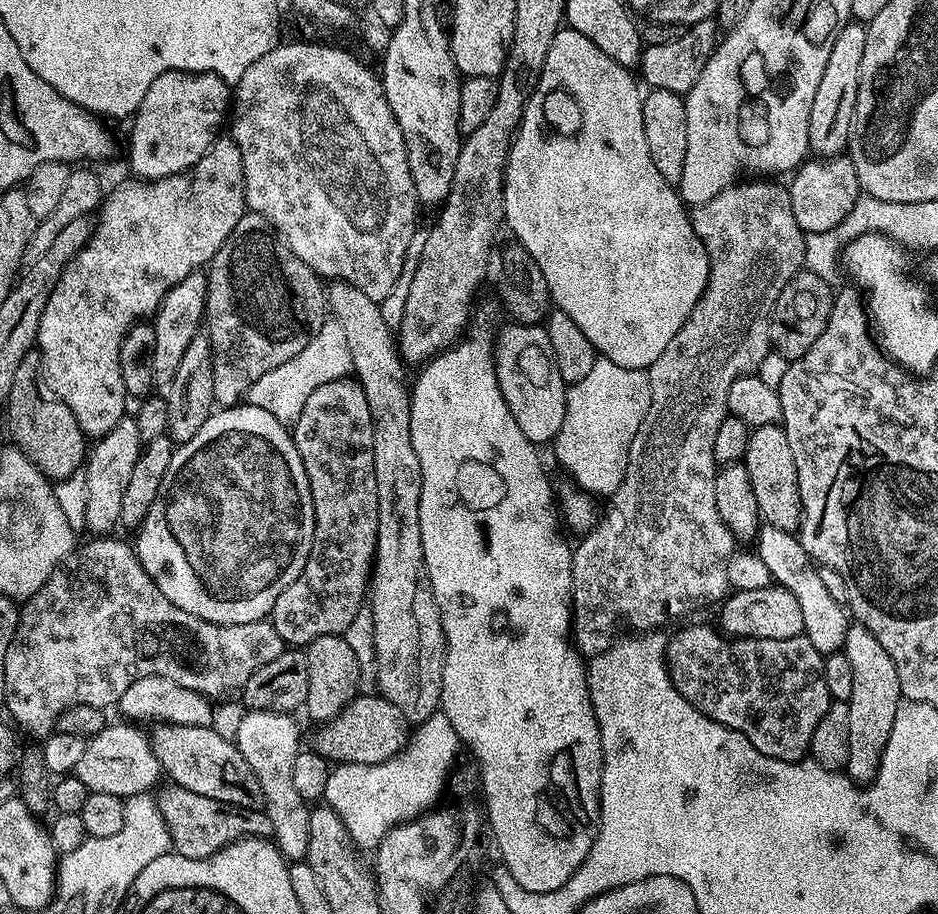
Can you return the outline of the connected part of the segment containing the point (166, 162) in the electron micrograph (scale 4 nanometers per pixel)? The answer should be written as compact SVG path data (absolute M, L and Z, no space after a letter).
M168 71L150 84L146 97L135 113L130 136L130 164L139 179L157 180L160 177L189 171L204 157L214 145L220 124L232 100L231 87L213 72Z

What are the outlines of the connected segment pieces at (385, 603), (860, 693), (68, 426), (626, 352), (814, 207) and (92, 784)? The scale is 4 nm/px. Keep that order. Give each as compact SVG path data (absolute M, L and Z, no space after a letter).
M426 558L377 559L370 577L370 608L371 604L372 648L376 651L379 695L388 700L409 725L418 725L440 707L445 649L440 611L434 602Z
M853 623L845 636L843 654L850 658L854 669L854 690L846 701L850 710L850 758L846 775L853 785L868 786L875 780L886 742L890 742L890 730L894 730L894 718L898 714L902 697L898 670L882 644L862 625Z
M35 351L24 355L18 374L14 374L14 386L6 401L8 407L8 436L26 459L47 476L49 481L71 479L81 471L86 460L86 437L60 400L42 391L42 381L37 372L38 356Z
M561 27L560 33L556 35L554 42L550 46L550 54L546 54L546 66L542 70L542 78L532 92L528 105L524 108L524 121L521 122L520 130L516 133L516 139L512 142L512 150L508 155L508 165L504 168L504 224L507 231L509 228L517 236L513 237L518 241L520 247L528 251L530 258L534 258L534 262L538 262L538 270L542 270L542 274L546 278L546 286L552 296L552 304L559 311L570 314L571 320L582 329L582 334L586 334L586 338L590 338L590 342L596 347L597 353L603 359L614 362L617 366L647 370L651 368L654 361L658 358L658 354L662 354L662 350L666 350L666 346L670 346L674 334L678 334L678 330L682 330L686 318L690 318L694 306L699 302L702 293L704 293L704 286L707 280L707 256L704 245L700 243L696 236L696 231L692 229L692 217L684 201L681 200L679 191L670 182L666 182L666 178L662 178L662 174L658 174L658 170L654 166L654 158L650 158L650 146L646 146L646 130L642 126L642 102L644 101L644 96L642 91L640 92L641 85L638 80L638 85L636 85L636 80L632 75L633 73L629 69L623 68L618 62L614 62L614 58L602 54L602 50L598 50L598 46L594 46L594 42L590 42L590 38L582 38L582 34L578 34L573 28Z
M820 158L809 159L795 169L792 178L792 184L790 183L792 209L794 216L798 218L800 229L806 234L834 230L856 210L856 201L862 196L856 167L848 158L832 158L828 161Z
M112 723L88 740L74 774L88 787L89 792L114 794L125 798L147 793L147 788L162 776L160 763L145 733L143 736L126 724Z

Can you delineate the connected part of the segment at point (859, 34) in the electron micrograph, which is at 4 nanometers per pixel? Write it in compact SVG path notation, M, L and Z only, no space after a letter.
M850 22L834 40L834 50L830 52L830 62L826 62L826 74L818 82L818 94L814 106L810 106L810 126L808 146L817 157L828 158L849 147L850 129L856 119L856 81L862 74L862 54L864 53L863 23Z

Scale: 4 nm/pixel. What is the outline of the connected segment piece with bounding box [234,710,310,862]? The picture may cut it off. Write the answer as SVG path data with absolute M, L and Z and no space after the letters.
M253 712L243 713L240 725L236 728L234 743L236 748L250 762L254 774L260 783L262 797L262 810L270 818L272 823L271 839L276 849L283 854L289 862L300 862L308 855L308 843L310 842L310 808L298 794L294 787L292 766L296 757L297 745L292 745L292 735L296 732L296 724L291 715L277 712Z

